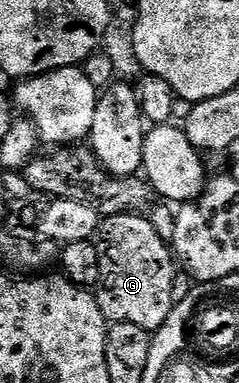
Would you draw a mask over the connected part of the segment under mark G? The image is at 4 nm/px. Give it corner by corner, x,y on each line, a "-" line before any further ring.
123,213
101,223
98,247
100,282
94,295
105,320
112,324
134,322
147,332
157,332
170,318
176,296
178,264
170,244
158,236
147,215

